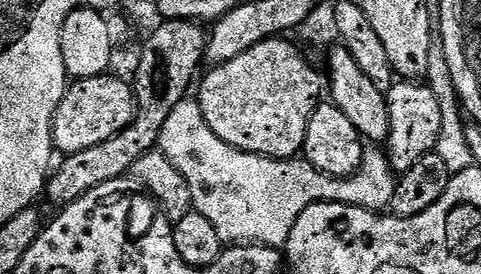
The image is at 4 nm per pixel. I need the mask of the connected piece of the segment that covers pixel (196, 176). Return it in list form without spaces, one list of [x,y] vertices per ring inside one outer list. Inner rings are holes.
[[[189,100],[184,105],[177,106],[175,112],[171,112],[169,117],[170,123],[163,135],[164,145],[169,145],[164,151],[167,160],[171,160],[171,164],[175,164],[175,168],[179,168],[179,172],[183,172],[183,176],[187,180],[187,184],[191,188],[191,200],[193,201],[193,210],[201,213],[215,226],[215,231],[221,237],[222,243],[225,244],[256,244],[258,246],[272,246],[274,248],[284,247],[285,241],[291,236],[291,228],[295,228],[295,220],[299,220],[299,216],[303,216],[303,208],[311,208],[311,204],[316,202],[338,202],[339,204],[347,204],[348,206],[358,206],[364,210],[372,210],[374,212],[385,212],[389,210],[391,200],[395,196],[395,188],[397,187],[398,175],[393,173],[391,164],[389,163],[389,155],[380,145],[373,144],[365,151],[365,159],[361,162],[361,168],[357,173],[349,178],[331,178],[327,174],[321,174],[311,163],[302,160],[300,157],[290,158],[264,158],[262,154],[252,154],[251,152],[243,152],[239,148],[235,148],[231,144],[227,144],[223,140],[219,140],[219,136],[215,136],[215,132],[211,132],[211,128],[207,124],[207,120],[203,116],[203,108],[195,100]]]

